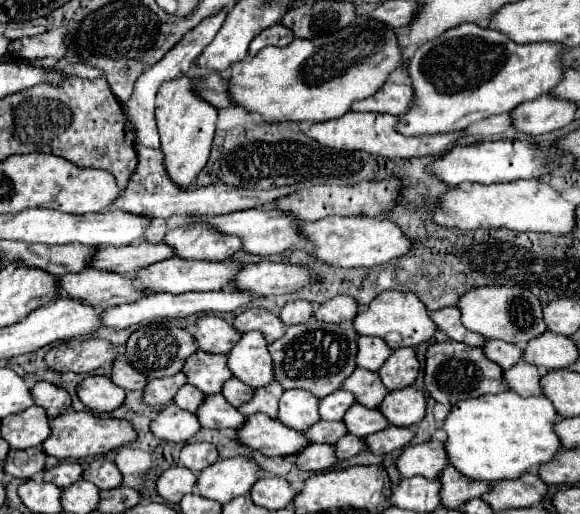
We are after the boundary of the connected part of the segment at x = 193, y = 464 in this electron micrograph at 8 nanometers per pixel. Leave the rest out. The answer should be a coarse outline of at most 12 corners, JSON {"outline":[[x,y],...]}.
{"outline":[[211,443],[181,449],[179,461],[191,471],[203,471],[217,461]]}

